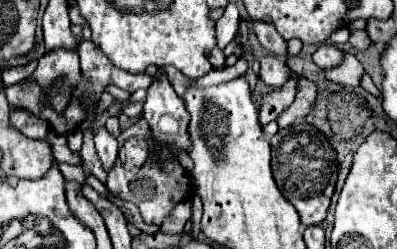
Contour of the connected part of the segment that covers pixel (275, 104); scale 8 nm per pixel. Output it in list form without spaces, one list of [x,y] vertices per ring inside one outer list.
[[[292,79],[286,81],[280,89],[274,89],[272,93],[264,95],[260,101],[260,111],[258,111],[260,125],[266,127],[270,121],[274,121],[280,115],[280,111],[286,105],[290,105],[294,95],[296,95],[296,83],[292,83]]]

